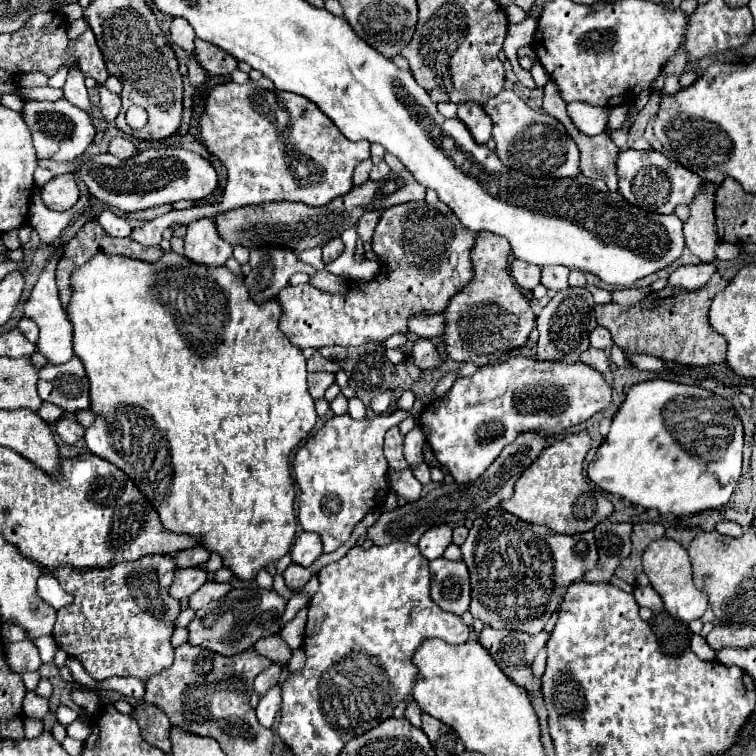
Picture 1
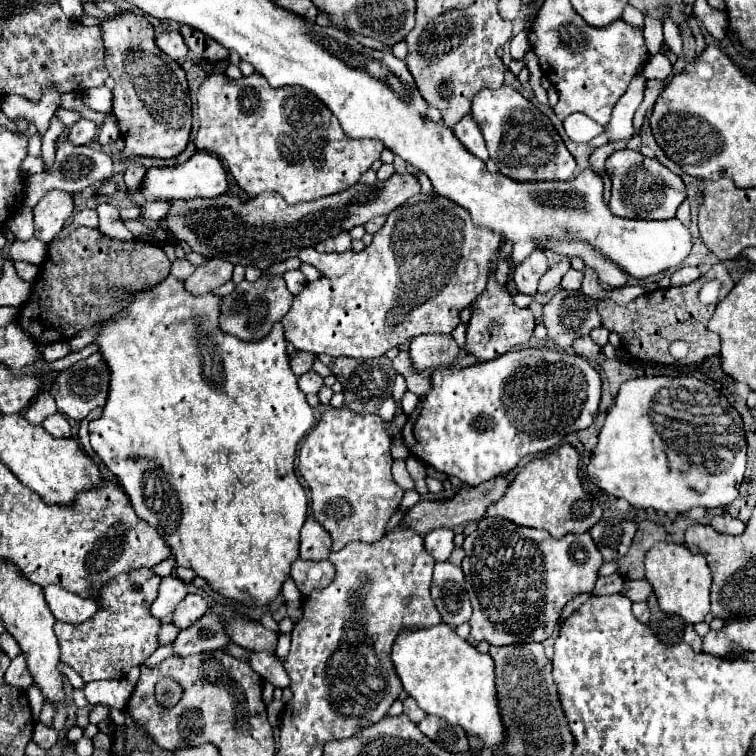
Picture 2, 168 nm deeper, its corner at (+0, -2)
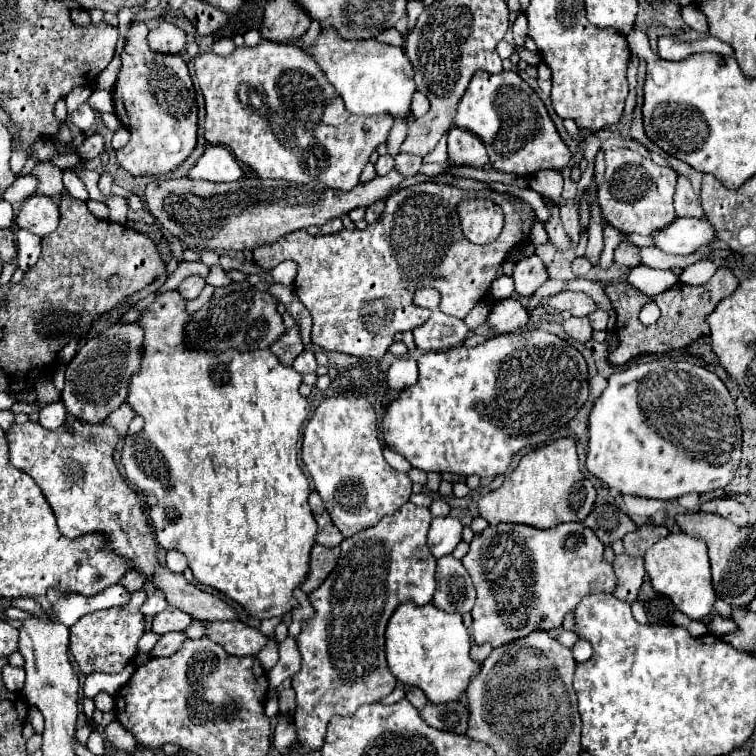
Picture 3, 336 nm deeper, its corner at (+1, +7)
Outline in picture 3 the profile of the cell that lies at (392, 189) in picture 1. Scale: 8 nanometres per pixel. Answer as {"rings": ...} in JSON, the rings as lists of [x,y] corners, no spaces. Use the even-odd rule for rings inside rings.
{"rings":[[[395,169],[389,175],[375,177],[369,183],[359,183],[351,191],[335,191],[327,189],[325,185],[301,185],[283,179],[257,179],[249,177],[235,183],[209,183],[209,181],[193,181],[193,179],[155,179],[145,189],[145,203],[147,209],[159,219],[159,223],[179,241],[183,241],[191,249],[225,249],[225,251],[243,251],[253,249],[255,245],[273,243],[279,237],[307,229],[311,225],[323,225],[333,217],[341,217],[355,207],[369,207],[371,203],[385,199],[393,187],[403,181]]]}

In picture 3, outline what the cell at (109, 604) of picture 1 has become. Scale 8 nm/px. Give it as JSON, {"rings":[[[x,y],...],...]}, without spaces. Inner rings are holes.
{"rings":[[[135,591],[131,601],[119,609],[107,609],[103,613],[83,615],[71,627],[71,643],[69,649],[79,665],[79,669],[89,675],[95,671],[101,673],[119,673],[135,655],[137,641],[145,631],[145,619],[139,613],[139,605],[147,599],[145,591]]]}

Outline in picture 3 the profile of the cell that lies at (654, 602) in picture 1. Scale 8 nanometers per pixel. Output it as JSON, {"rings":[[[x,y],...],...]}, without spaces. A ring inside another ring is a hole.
{"rings":[[[617,555],[613,561],[615,573],[617,573],[617,589],[615,597],[633,603],[637,599],[639,587],[645,577],[645,567],[643,567],[643,557],[631,557],[631,555]]]}

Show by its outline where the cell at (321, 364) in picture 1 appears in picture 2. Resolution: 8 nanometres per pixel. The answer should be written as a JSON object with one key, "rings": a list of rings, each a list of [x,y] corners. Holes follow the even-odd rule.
{"rings":[[[296,352],[296,354],[290,358],[292,372],[294,372],[296,376],[306,374],[308,370],[312,370],[314,360],[316,360],[316,354],[310,354],[310,352]]]}

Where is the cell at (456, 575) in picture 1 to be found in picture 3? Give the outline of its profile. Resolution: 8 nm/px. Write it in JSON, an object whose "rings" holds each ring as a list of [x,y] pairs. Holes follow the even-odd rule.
{"rings":[[[451,555],[437,561],[437,591],[435,607],[447,613],[469,613],[475,603],[475,587],[463,563]]]}

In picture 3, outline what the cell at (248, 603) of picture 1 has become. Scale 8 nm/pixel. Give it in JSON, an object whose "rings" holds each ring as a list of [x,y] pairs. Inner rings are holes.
{"rings":[[[167,633],[167,635],[163,635],[163,637],[155,643],[155,647],[151,649],[149,657],[151,657],[151,659],[155,659],[155,657],[169,657],[171,653],[175,653],[175,649],[179,649],[179,645],[183,645],[185,639],[187,639],[187,637],[185,637],[183,633]]]}

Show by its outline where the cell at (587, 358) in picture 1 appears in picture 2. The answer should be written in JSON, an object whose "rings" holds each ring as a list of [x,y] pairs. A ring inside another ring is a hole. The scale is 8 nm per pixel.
{"rings":[[[580,338],[580,340],[576,340],[576,342],[572,344],[572,348],[576,350],[576,354],[580,354],[582,358],[586,358],[586,360],[590,360],[590,362],[594,362],[594,360],[598,358],[598,354],[600,354],[600,346],[596,346],[590,338]]]}

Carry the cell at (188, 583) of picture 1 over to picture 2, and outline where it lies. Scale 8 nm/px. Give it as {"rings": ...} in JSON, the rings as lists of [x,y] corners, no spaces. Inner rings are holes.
{"rings":[[[166,576],[162,578],[160,590],[158,590],[158,598],[152,604],[152,616],[166,620],[176,606],[184,600],[184,596],[188,594],[188,584],[184,580],[180,580],[178,576]]]}

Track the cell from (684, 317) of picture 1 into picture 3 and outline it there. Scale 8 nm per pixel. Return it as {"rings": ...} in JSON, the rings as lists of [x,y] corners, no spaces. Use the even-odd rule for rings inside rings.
{"rings":[[[719,267],[715,271],[715,275],[701,287],[679,283],[677,287],[653,297],[661,309],[661,319],[655,325],[643,325],[639,321],[639,311],[649,301],[649,297],[643,295],[633,285],[629,285],[627,281],[607,285],[605,295],[609,297],[611,305],[617,309],[617,337],[619,337],[619,347],[613,353],[609,353],[609,361],[613,365],[625,365],[629,359],[633,359],[637,355],[665,353],[665,349],[671,349],[671,347],[681,349],[681,347],[687,347],[693,341],[697,341],[701,335],[709,335],[709,325],[705,321],[707,315],[717,307],[717,303],[721,299],[731,295],[737,287],[739,287],[737,277],[725,267]],[[701,293],[709,293],[709,301],[703,301]]]}

